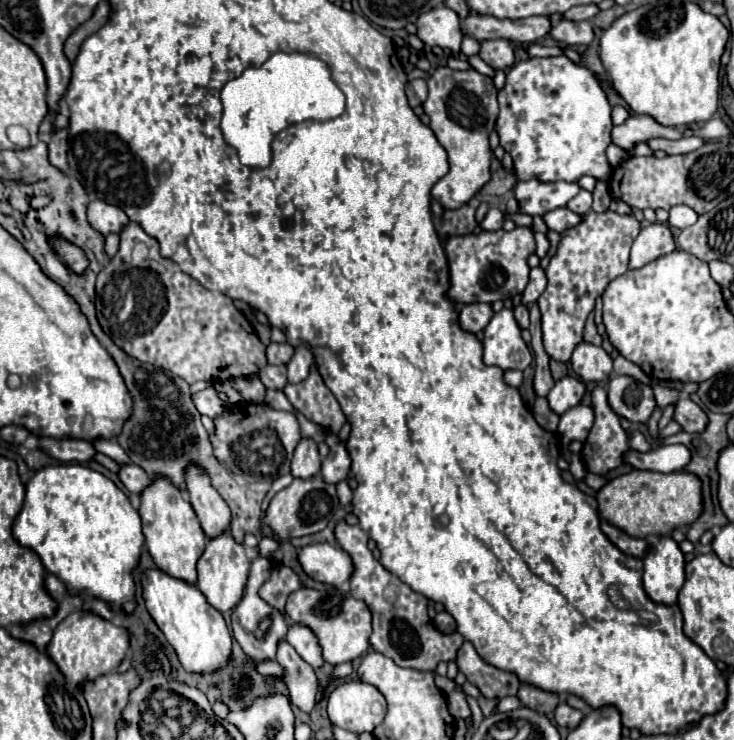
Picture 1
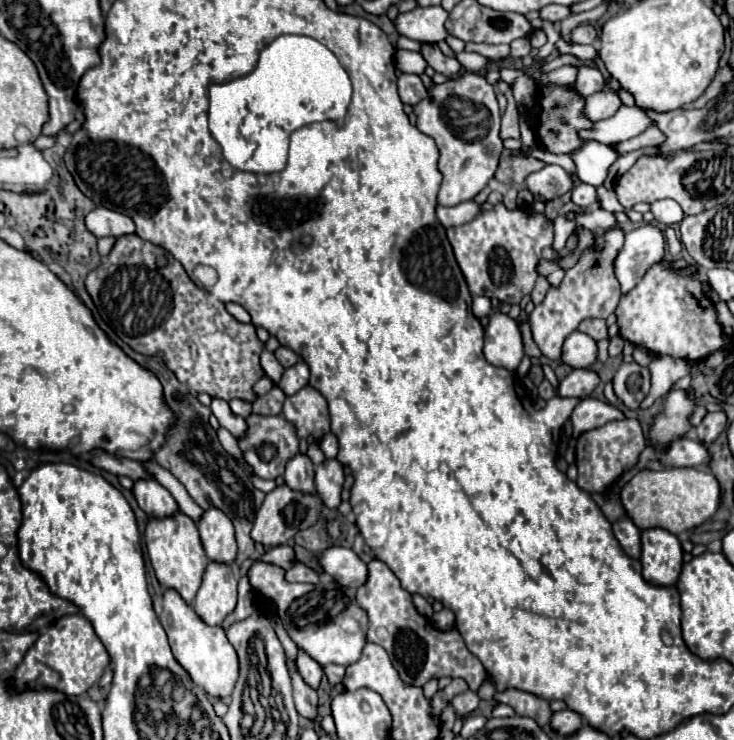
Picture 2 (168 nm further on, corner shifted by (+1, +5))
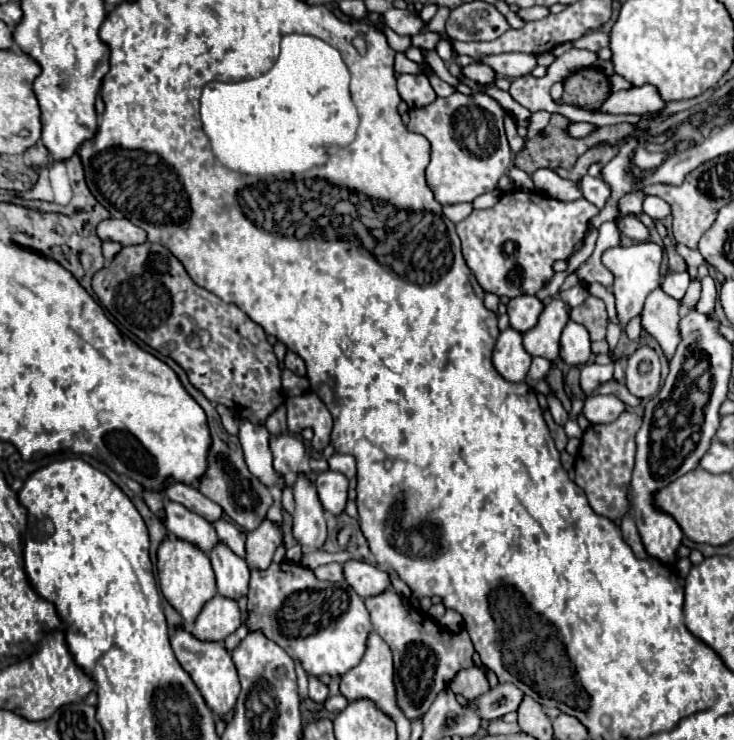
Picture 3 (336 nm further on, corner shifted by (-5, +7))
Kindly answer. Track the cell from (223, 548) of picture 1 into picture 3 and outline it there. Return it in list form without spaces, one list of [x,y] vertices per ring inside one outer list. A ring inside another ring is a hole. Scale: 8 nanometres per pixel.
[[[215,595],[199,613],[197,621],[193,623],[193,637],[199,641],[225,641],[227,635],[237,631],[241,625],[241,611],[233,599],[221,599]]]

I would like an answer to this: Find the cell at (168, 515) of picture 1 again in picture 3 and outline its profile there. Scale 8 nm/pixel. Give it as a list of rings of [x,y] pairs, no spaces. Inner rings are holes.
[[[165,539],[159,547],[157,553],[159,561],[157,561],[157,577],[159,577],[159,587],[163,597],[169,601],[169,605],[181,615],[181,619],[191,625],[199,611],[203,609],[203,605],[215,597],[217,587],[215,587],[215,575],[209,563],[209,557],[199,551],[195,545],[181,541],[181,539]]]

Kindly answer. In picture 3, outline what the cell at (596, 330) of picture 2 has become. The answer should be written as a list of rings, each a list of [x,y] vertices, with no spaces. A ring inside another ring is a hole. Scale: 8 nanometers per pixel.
[[[589,297],[583,305],[571,309],[569,319],[575,319],[575,323],[585,325],[589,335],[591,335],[591,341],[605,339],[607,309],[605,309],[605,303],[599,297]]]

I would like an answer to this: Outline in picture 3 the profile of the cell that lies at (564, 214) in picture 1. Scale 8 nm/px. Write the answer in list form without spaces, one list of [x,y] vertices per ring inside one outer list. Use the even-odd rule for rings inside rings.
[[[627,215],[627,217],[617,219],[617,227],[625,237],[629,237],[629,239],[633,239],[637,243],[649,241],[649,229],[635,215]]]

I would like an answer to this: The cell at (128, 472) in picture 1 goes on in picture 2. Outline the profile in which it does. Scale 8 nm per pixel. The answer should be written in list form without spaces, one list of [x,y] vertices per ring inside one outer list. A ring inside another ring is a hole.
[[[137,479],[133,485],[133,495],[139,507],[151,517],[169,517],[177,511],[177,503],[171,493],[157,483],[157,479]]]

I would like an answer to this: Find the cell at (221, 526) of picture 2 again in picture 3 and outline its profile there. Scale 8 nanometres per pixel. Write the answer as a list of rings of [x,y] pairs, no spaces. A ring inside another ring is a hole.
[[[219,543],[209,553],[209,561],[215,571],[219,595],[229,597],[233,601],[239,601],[241,597],[247,595],[249,569],[245,567],[245,561],[241,557],[233,555],[233,551],[229,551],[229,547],[225,547],[225,543]]]

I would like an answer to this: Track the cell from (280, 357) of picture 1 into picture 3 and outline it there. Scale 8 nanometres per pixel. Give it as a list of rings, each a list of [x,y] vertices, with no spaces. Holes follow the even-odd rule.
[[[289,351],[287,357],[285,357],[285,367],[287,367],[289,371],[293,371],[293,373],[305,377],[305,363],[303,363],[303,359],[301,359],[299,355],[291,353],[291,351]]]

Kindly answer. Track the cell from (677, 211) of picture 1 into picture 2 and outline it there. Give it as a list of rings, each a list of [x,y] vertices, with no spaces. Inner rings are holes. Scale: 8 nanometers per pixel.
[[[661,199],[661,201],[651,203],[651,213],[663,225],[675,225],[685,217],[681,205],[677,201],[671,201],[671,199]]]

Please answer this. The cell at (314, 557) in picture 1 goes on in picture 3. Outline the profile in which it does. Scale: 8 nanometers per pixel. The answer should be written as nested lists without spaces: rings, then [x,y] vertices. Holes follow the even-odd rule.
[[[347,561],[343,565],[343,571],[345,571],[345,581],[363,599],[381,595],[387,589],[391,589],[389,575],[379,571],[373,565],[367,565],[367,563],[361,563],[361,561]]]

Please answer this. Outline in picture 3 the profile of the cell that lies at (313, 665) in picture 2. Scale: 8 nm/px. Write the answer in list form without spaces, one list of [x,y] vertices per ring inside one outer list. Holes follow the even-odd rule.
[[[309,677],[309,699],[313,703],[325,703],[329,689],[317,679],[317,677]]]

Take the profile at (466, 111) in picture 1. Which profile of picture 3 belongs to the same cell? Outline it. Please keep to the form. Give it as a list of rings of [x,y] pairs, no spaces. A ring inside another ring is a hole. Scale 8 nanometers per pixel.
[[[453,93],[447,99],[439,97],[429,107],[409,111],[407,129],[427,137],[427,141],[431,143],[431,161],[425,169],[425,179],[437,203],[441,203],[443,207],[455,205],[455,203],[471,203],[475,197],[497,189],[499,177],[507,173],[509,165],[513,163],[511,149],[509,149],[505,129],[503,129],[503,115],[505,111],[501,109],[501,105],[485,93],[473,93],[469,97],[463,93]]]

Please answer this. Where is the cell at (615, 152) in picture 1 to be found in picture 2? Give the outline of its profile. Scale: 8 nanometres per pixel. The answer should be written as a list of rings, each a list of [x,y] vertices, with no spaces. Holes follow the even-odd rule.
[[[649,127],[647,131],[643,131],[639,137],[633,137],[629,141],[621,141],[621,143],[615,143],[613,147],[623,155],[623,153],[631,153],[631,151],[637,151],[637,149],[647,149],[647,147],[655,147],[659,143],[665,143],[667,135],[657,127]]]

